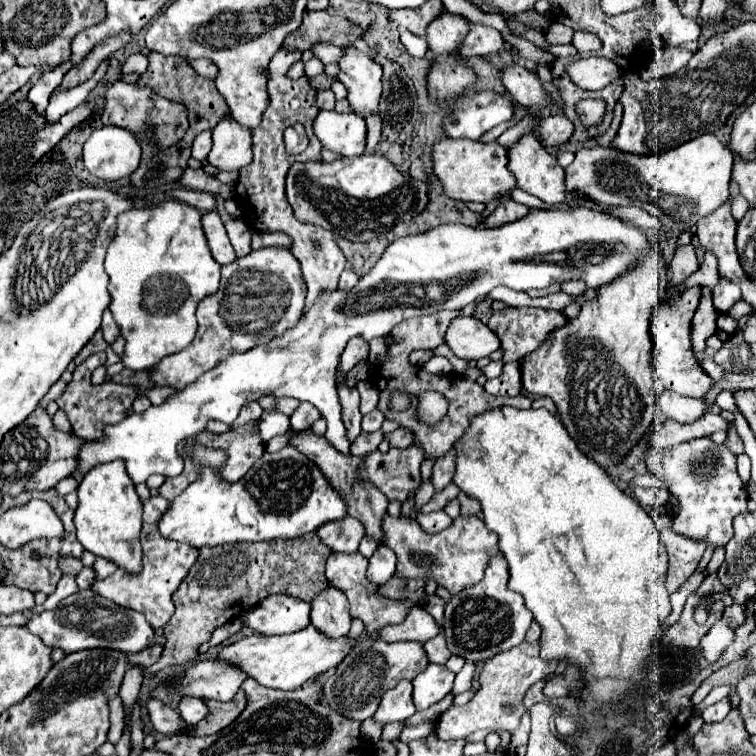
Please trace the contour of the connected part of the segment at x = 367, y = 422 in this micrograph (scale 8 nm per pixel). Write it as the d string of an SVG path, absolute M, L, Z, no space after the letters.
M373 410L367 416L363 416L363 430L365 432L375 432L381 428L381 424L383 424L383 414L379 410Z

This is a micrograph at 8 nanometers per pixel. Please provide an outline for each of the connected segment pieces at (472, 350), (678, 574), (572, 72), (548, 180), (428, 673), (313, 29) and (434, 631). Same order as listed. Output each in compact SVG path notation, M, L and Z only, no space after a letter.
M471 316L455 318L445 334L445 342L453 354L463 360L487 358L501 346L499 338L481 320Z
M661 532L661 542L665 544L669 554L669 572L667 572L665 586L669 592L675 592L697 570L697 564L702 559L705 546L695 544L693 540L687 540L685 536L679 536L673 532Z
M581 58L571 60L567 66L571 80L583 90L599 90L611 82L617 82L621 70L607 58Z
M525 134L521 136L515 144L509 146L509 170L513 172L513 176L517 178L517 188L541 198L547 204L559 204L565 200L565 172L563 168L557 164L555 156L551 156L545 146L533 136L533 134Z
M429 664L413 680L413 704L417 710L427 710L429 706L443 700L453 690L455 674L443 664Z
M327 10L305 12L303 18L307 18L307 22L303 22L299 32L287 36L285 48L305 52L305 50L313 50L315 44L323 44L323 42L343 48L363 36L363 30L359 26L349 24L341 16L331 16Z
M411 606L407 618L401 624L379 628L375 632L375 638L381 638L383 642L417 640L417 642L425 644L429 638L435 638L437 634L439 634L439 628L433 620L433 616L419 606Z

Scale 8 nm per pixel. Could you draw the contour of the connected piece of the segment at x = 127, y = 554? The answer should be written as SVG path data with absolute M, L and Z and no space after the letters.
M113 460L91 468L91 472L83 476L77 488L77 496L79 504L73 522L77 528L77 538L85 546L85 550L113 560L119 568L139 572L141 570L139 536L141 536L143 504L137 496L135 484L131 484L131 478L123 468L123 460Z

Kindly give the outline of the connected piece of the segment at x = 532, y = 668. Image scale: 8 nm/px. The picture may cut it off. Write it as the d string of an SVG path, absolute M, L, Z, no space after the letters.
M521 642L519 646L501 652L493 658L489 658L483 664L483 670L479 674L479 690L475 692L475 696L459 708L449 708L441 714L435 730L437 736L443 740L457 740L457 738L467 738L471 736L475 730L507 730L511 732L513 728L517 728L521 716L527 712L523 708L523 696L525 692L537 682L547 678L549 674L553 674L553 670L557 668L555 662L543 662L539 656L539 644L527 644Z

